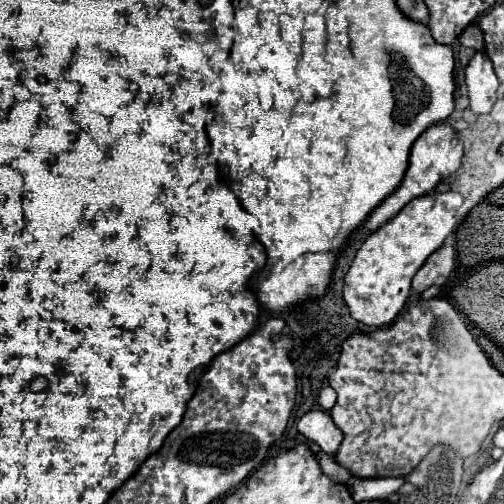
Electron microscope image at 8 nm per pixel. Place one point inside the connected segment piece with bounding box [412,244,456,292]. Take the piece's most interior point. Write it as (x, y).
(435, 271)

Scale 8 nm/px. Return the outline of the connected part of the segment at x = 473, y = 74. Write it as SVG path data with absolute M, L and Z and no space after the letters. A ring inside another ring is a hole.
M476 52L464 72L466 72L470 110L474 114L488 114L496 102L496 90L500 86L492 62L486 58L484 52Z

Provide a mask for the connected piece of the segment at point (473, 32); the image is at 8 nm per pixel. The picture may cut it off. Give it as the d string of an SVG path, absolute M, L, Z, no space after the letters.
M470 24L460 36L458 42L466 48L474 48L474 50L482 50L484 48L484 38L482 38L482 30L474 24Z

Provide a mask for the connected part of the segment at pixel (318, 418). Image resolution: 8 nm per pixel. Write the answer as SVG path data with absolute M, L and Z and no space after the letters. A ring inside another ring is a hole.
M310 410L302 414L298 420L298 432L310 442L318 444L328 456L336 454L342 440L342 432L336 428L336 424L332 424L330 414L324 410Z

